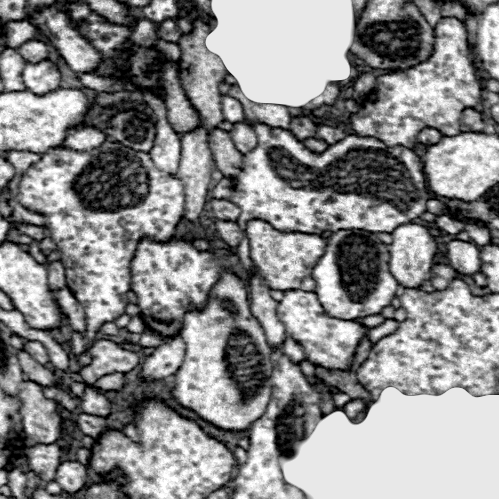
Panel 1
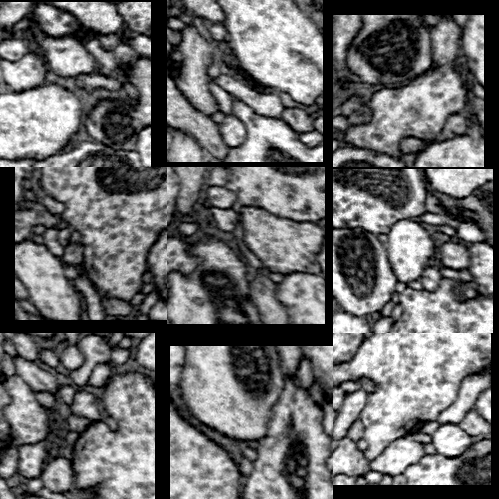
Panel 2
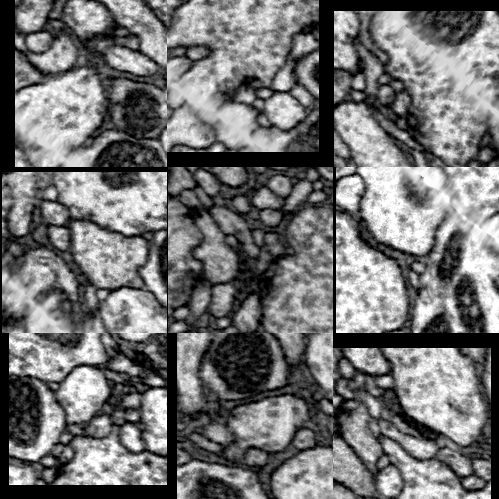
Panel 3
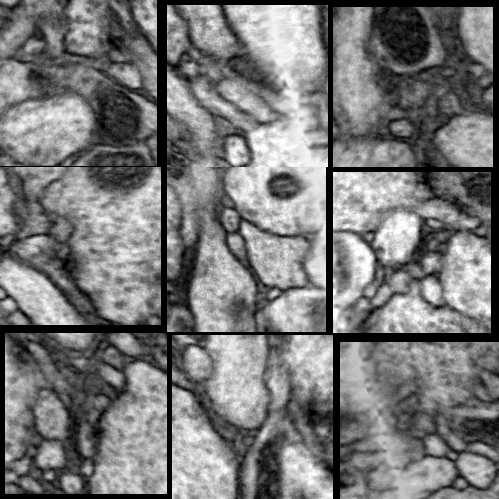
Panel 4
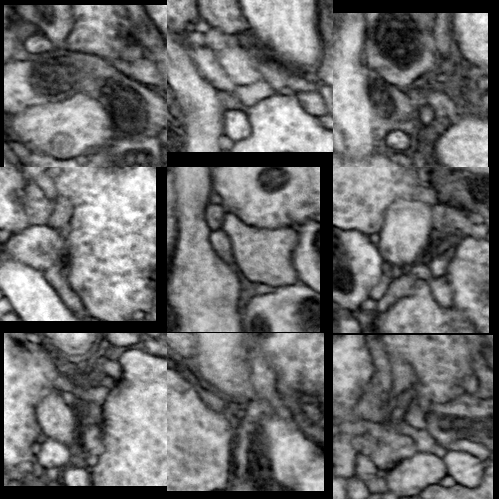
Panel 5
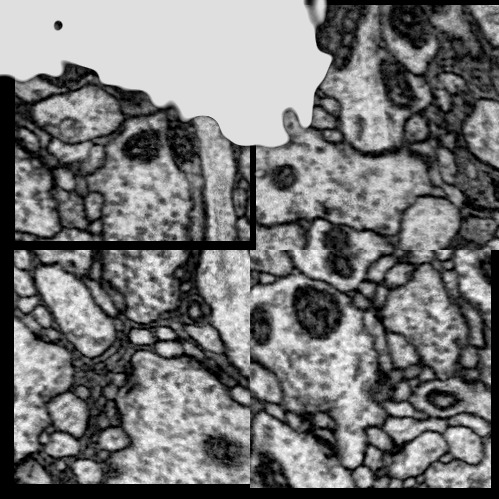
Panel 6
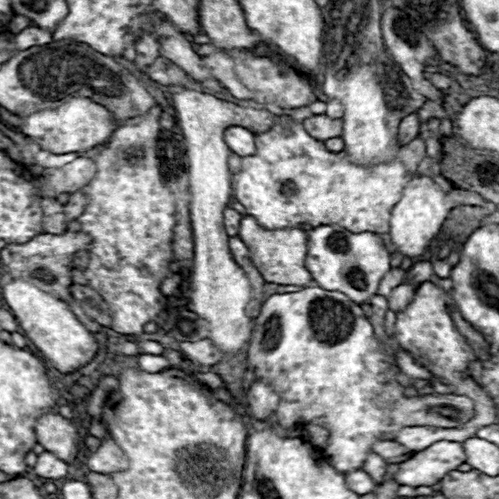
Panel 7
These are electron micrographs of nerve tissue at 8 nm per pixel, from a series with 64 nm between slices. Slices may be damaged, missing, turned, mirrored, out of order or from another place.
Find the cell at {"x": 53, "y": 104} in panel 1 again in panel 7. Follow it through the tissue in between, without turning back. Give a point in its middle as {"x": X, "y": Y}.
{"x": 78, "y": 127}

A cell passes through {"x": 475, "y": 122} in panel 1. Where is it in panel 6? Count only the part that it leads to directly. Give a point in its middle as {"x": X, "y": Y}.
{"x": 450, "y": 82}

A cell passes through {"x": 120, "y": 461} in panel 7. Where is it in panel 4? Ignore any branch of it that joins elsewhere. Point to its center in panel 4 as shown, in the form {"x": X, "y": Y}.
{"x": 87, "y": 438}

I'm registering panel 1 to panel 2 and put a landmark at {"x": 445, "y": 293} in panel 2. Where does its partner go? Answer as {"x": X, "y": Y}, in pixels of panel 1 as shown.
{"x": 451, "y": 292}

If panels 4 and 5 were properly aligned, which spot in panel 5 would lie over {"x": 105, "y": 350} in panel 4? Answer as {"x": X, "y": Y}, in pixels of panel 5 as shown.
{"x": 100, "y": 344}

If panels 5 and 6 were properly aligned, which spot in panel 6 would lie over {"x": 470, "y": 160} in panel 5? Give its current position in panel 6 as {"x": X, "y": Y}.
{"x": 494, "y": 149}

